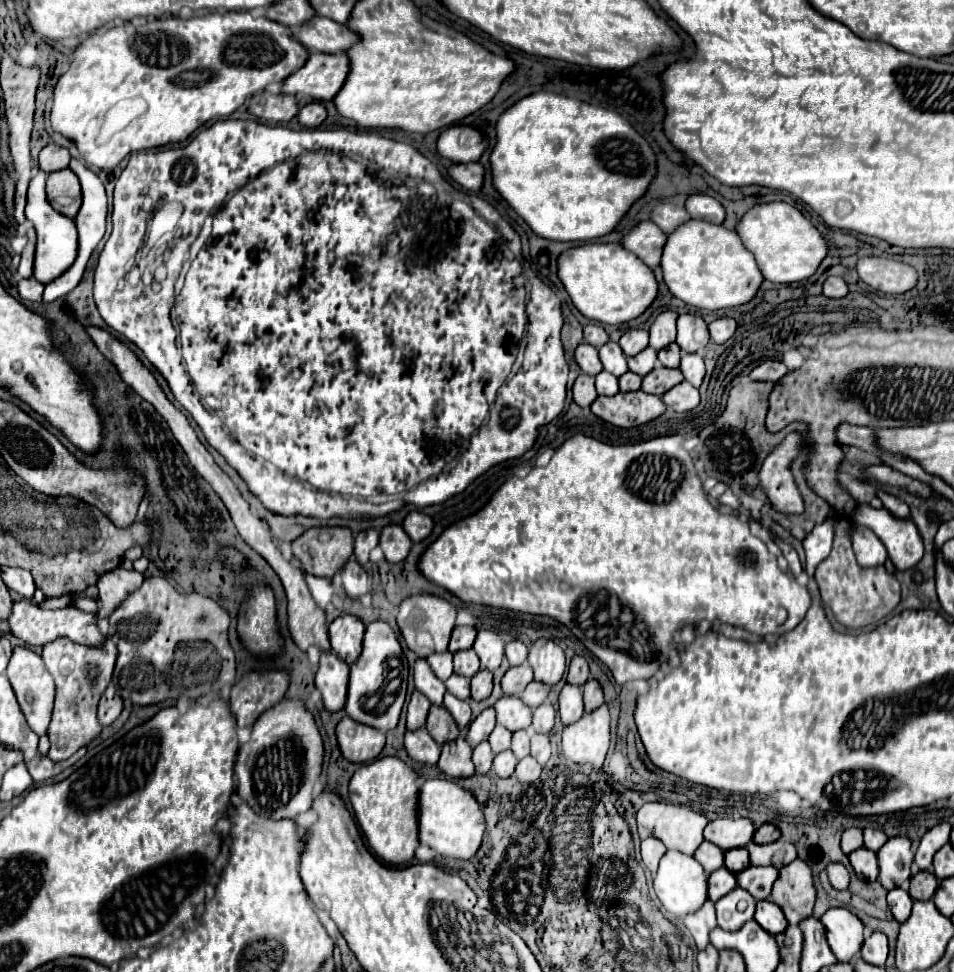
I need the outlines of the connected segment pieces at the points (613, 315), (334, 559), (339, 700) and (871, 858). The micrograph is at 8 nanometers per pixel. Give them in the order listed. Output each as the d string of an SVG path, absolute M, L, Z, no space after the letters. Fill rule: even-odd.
M581 244L575 248L569 248L559 256L559 278L569 292L575 308L601 324L625 324L635 318L639 318L657 298L659 294L659 282L655 280L653 270L643 264L635 254L627 252L621 244Z
M311 528L291 542L291 552L301 562L305 574L333 578L353 554L353 536L349 528Z
M321 652L319 670L315 674L315 686L323 696L323 704L329 712L337 712L343 708L347 700L347 682L349 682L349 666L335 656L335 652Z
M859 848L855 852L849 854L851 866L855 868L855 874L865 880L865 882L875 882L879 876L879 866L877 866L877 854L867 850L867 848Z

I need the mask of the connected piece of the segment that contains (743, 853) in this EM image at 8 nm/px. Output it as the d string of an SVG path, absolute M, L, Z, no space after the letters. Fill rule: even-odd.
M733 848L733 850L727 850L725 852L725 868L729 868L731 872L741 872L749 866L749 856L747 856L747 850L745 848Z

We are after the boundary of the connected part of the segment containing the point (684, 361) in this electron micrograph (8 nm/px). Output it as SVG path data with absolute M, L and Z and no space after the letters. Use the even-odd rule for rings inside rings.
M683 354L679 368L689 384L693 384L695 388L701 386L703 376L705 376L705 364L703 364L701 354Z

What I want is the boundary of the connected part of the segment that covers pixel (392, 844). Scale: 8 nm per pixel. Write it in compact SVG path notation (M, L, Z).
M383 756L361 766L349 782L349 800L371 850L387 864L405 864L419 846L419 774L401 758Z

